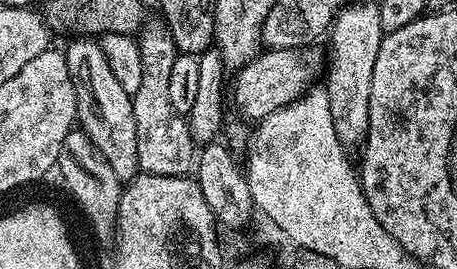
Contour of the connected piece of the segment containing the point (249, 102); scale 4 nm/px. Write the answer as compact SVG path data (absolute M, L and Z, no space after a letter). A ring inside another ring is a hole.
M267 49L253 58L248 65L241 67L233 75L234 106L246 118L261 120L272 112L292 104L315 85L314 73L318 70L318 58L314 54L306 55L305 49L272 50Z

